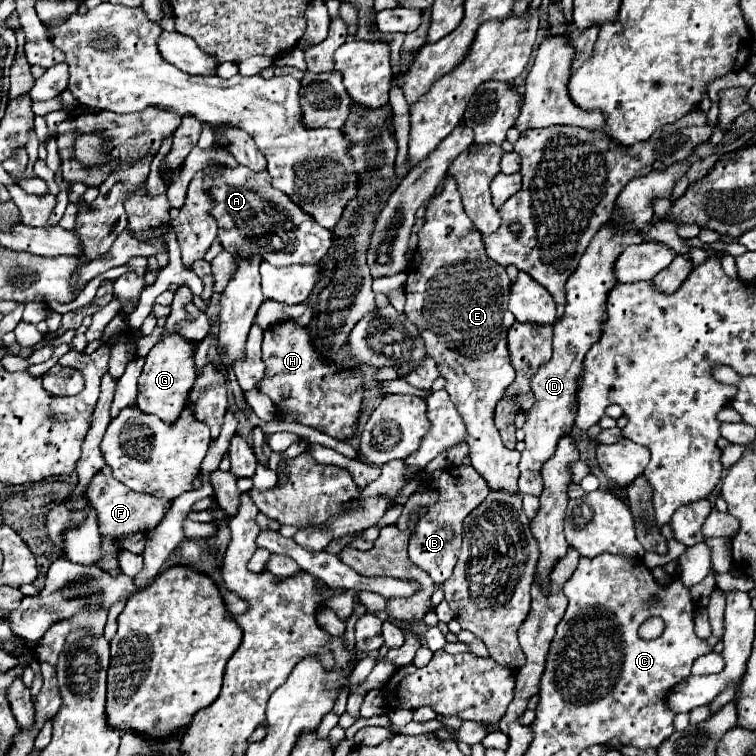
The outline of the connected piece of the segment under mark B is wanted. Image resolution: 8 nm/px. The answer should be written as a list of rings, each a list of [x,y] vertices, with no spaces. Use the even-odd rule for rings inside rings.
[[[450,466],[438,480],[428,480],[424,492],[416,492],[408,502],[418,498],[416,504],[428,506],[428,512],[418,520],[416,532],[410,538],[410,560],[426,570],[436,584],[444,582],[456,564],[456,552],[462,544],[462,520],[488,496],[490,488],[486,480],[472,466]],[[456,506],[456,508],[454,508]],[[456,518],[456,520],[454,520]]]

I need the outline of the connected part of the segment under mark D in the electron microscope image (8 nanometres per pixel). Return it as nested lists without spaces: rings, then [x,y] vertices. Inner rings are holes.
[[[610,224],[600,228],[600,232],[592,238],[588,250],[580,258],[576,272],[568,278],[566,310],[562,318],[554,324],[554,354],[550,362],[542,364],[534,378],[530,378],[530,388],[536,402],[526,412],[526,422],[522,428],[526,434],[526,450],[520,458],[520,494],[542,494],[540,468],[550,456],[554,456],[554,448],[562,438],[562,432],[570,432],[574,426],[574,412],[578,408],[576,390],[578,378],[582,374],[582,362],[586,352],[592,348],[592,344],[598,342],[602,334],[602,324],[606,318],[606,296],[612,288],[618,286],[618,280],[614,276],[614,260],[624,252],[626,246],[642,242],[642,234],[636,230],[614,230],[616,228],[610,228]]]

